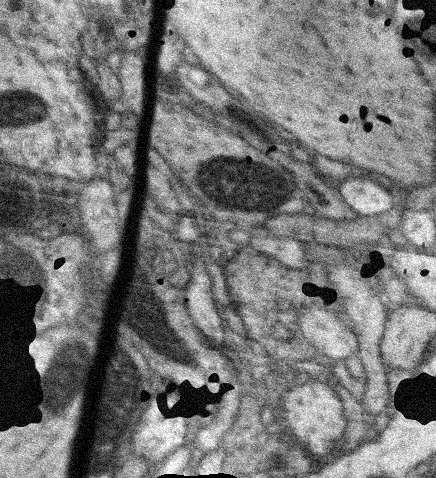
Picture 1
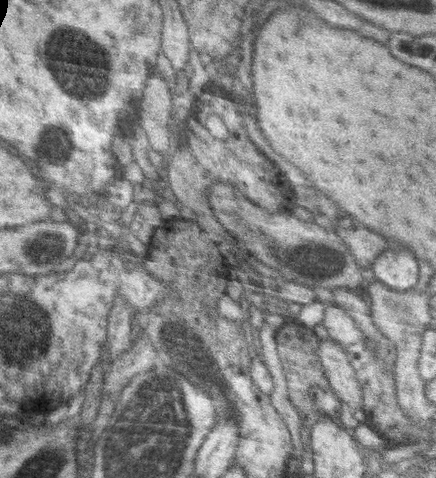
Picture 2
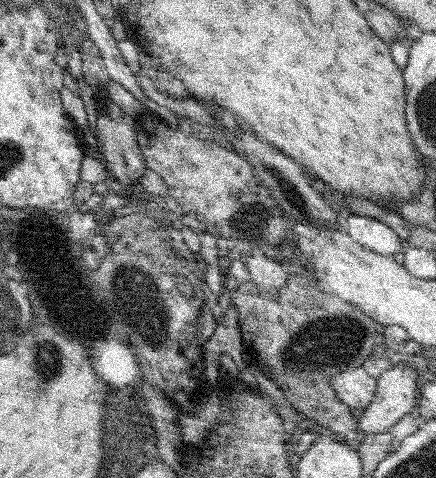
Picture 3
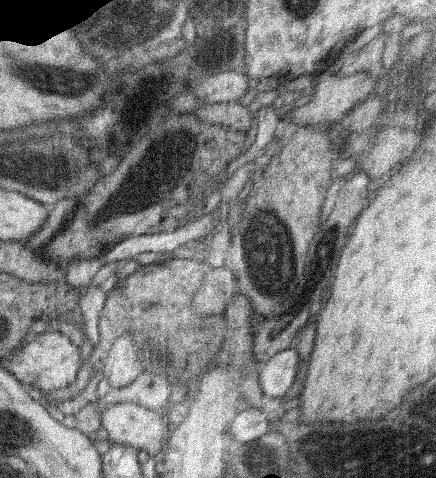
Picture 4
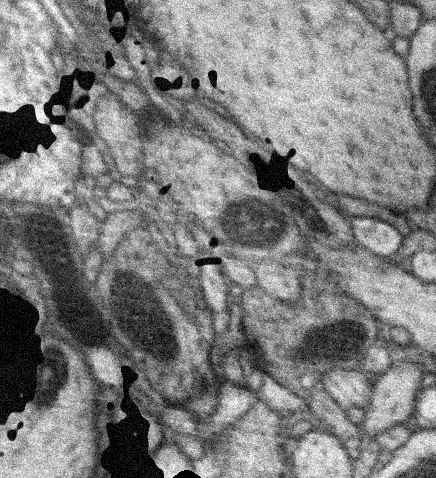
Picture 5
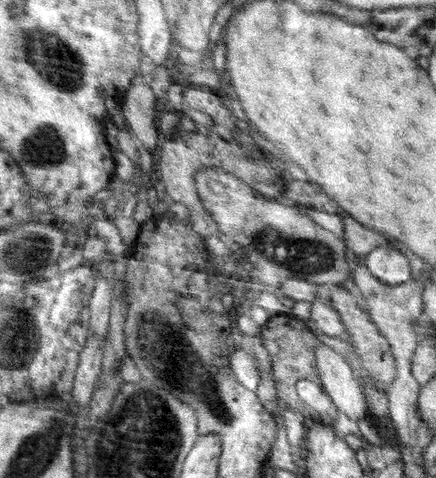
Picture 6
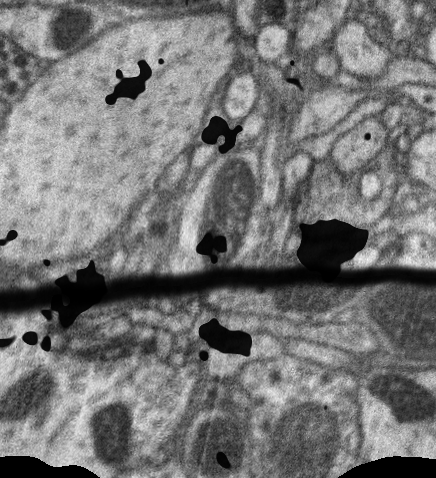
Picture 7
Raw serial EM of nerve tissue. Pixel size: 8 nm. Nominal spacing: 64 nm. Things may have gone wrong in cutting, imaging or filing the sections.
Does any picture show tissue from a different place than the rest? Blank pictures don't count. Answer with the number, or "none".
none

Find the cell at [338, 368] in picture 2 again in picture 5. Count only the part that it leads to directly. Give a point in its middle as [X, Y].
[350, 389]

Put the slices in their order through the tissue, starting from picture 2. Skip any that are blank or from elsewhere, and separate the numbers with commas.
2, 6, 7, 1, 4, 5, 3

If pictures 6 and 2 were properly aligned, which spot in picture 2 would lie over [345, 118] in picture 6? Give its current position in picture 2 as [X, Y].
[358, 126]

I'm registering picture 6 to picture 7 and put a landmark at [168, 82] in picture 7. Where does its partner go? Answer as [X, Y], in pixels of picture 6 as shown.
[411, 190]

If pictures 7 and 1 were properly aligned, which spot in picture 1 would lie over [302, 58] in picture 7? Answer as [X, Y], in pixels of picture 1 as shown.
[404, 263]

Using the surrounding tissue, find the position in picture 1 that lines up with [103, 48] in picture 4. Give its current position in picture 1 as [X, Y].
[42, 311]

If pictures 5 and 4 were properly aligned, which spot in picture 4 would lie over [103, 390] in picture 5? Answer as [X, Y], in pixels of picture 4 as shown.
[76, 135]

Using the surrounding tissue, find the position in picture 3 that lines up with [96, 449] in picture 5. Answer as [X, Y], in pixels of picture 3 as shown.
[91, 447]

